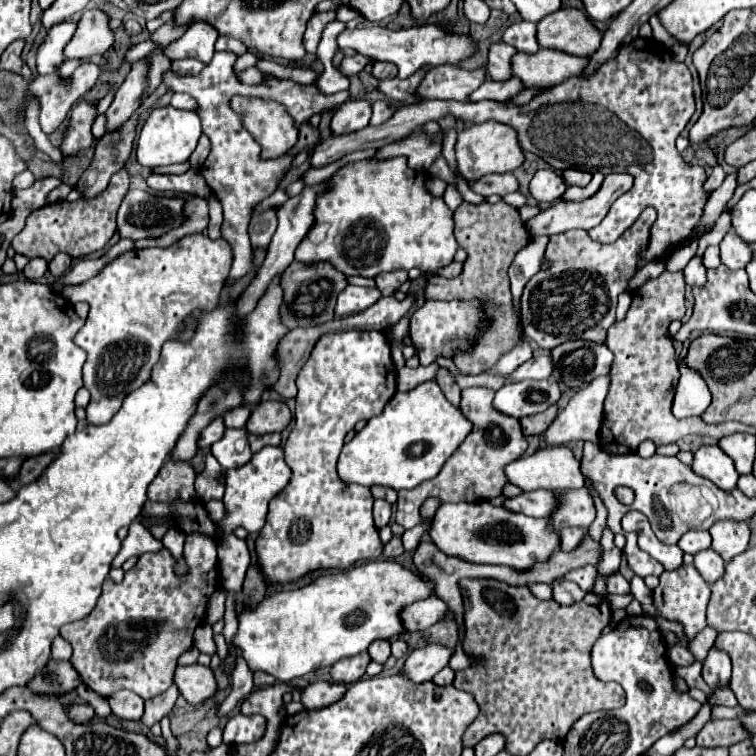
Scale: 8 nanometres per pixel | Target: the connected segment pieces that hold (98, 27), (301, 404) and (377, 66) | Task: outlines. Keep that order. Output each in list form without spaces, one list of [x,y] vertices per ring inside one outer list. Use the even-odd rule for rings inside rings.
[[[85,10],[77,22],[77,32],[71,44],[67,44],[67,58],[101,54],[101,30],[111,30],[109,16],[103,10]]]
[[[351,330],[339,334],[321,336],[315,344],[309,360],[297,376],[297,408],[295,426],[283,446],[285,462],[293,476],[269,504],[267,524],[257,538],[257,558],[263,574],[269,582],[295,582],[303,574],[331,568],[345,570],[363,560],[377,560],[383,554],[383,544],[379,540],[379,530],[373,524],[373,494],[367,486],[345,484],[337,474],[337,458],[341,454],[345,436],[359,420],[369,420],[383,412],[385,404],[397,392],[395,364],[391,360],[391,346],[383,332],[371,330]]]
[[[375,62],[375,64],[373,64],[373,76],[375,76],[377,80],[395,78],[395,76],[397,76],[397,68],[395,68],[395,64],[391,64],[391,62]]]

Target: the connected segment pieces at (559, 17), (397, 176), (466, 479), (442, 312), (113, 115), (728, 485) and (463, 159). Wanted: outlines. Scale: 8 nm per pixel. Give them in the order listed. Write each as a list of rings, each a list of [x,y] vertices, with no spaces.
[[[561,8],[537,22],[537,42],[541,48],[591,56],[601,44],[601,32],[581,10]]]
[[[391,158],[391,160],[359,160],[343,166],[335,176],[335,188],[319,196],[319,204],[314,210],[316,223],[329,225],[327,238],[323,244],[314,245],[304,238],[297,247],[295,258],[307,264],[315,260],[327,260],[335,264],[347,276],[367,276],[375,278],[381,272],[393,270],[411,270],[419,268],[421,272],[433,272],[445,268],[453,262],[453,256],[459,248],[453,236],[453,214],[443,202],[443,198],[435,200],[435,196],[427,196],[423,192],[423,172],[411,172],[407,168],[407,160]]]
[[[465,388],[461,392],[461,412],[473,422],[473,430],[467,440],[459,446],[459,450],[447,460],[439,476],[421,484],[413,490],[399,490],[397,500],[397,524],[405,530],[423,522],[421,506],[427,498],[439,498],[441,502],[479,502],[497,498],[503,494],[503,486],[509,482],[505,476],[505,466],[515,462],[527,450],[527,440],[521,432],[521,424],[517,418],[503,416],[493,408],[493,390],[491,388]]]
[[[479,300],[475,302],[425,302],[411,318],[411,340],[417,346],[417,354],[421,364],[427,366],[435,362],[437,356],[453,358],[457,352],[469,350],[469,340],[477,336],[479,324],[485,320],[485,314],[479,308]]]
[[[145,60],[135,62],[131,72],[127,74],[125,82],[121,84],[121,88],[115,92],[111,106],[105,112],[107,132],[119,130],[121,124],[125,124],[131,118],[131,114],[137,110],[139,100],[143,96],[143,88],[145,88],[145,76],[147,76]]]
[[[701,446],[695,452],[691,468],[695,474],[711,480],[725,492],[729,492],[737,486],[739,474],[733,466],[733,460],[719,446]]]
[[[483,122],[483,124],[471,124],[471,128],[465,128],[457,136],[455,144],[455,158],[457,158],[457,170],[461,178],[467,182],[479,180],[485,174],[505,174],[513,172],[523,164],[523,150],[519,148],[517,136],[511,132],[511,128],[499,124],[499,122]]]

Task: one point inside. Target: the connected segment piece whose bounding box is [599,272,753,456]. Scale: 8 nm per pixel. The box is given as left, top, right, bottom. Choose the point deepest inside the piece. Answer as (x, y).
(644, 376)

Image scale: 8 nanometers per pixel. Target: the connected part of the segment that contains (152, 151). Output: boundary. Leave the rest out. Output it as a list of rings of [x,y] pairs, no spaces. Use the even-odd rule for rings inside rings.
[[[173,106],[151,108],[151,112],[141,128],[139,140],[137,140],[137,160],[139,160],[139,164],[143,164],[147,168],[185,162],[185,160],[189,160],[191,152],[195,150],[199,136],[201,136],[201,118],[197,112],[179,110]]]

